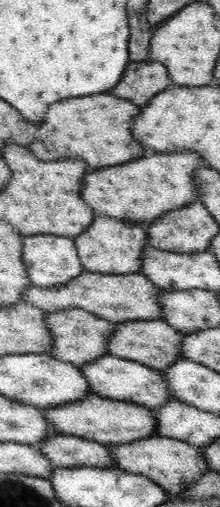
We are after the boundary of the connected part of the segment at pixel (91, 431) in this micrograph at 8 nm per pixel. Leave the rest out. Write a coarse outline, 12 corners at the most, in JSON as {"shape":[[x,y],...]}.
{"shape":[[86,394],[44,408],[57,433],[104,445],[158,436],[152,409]]}

